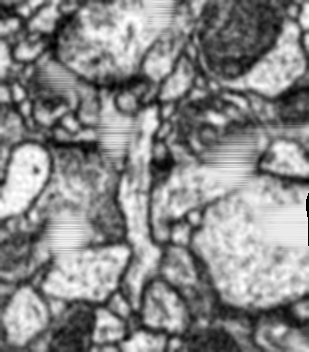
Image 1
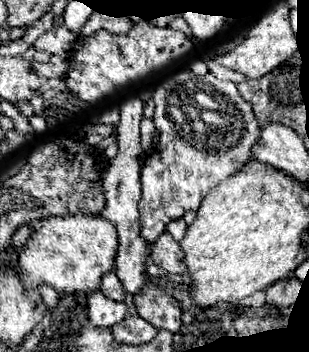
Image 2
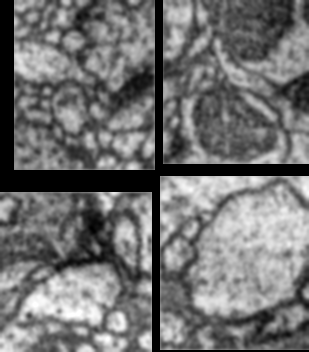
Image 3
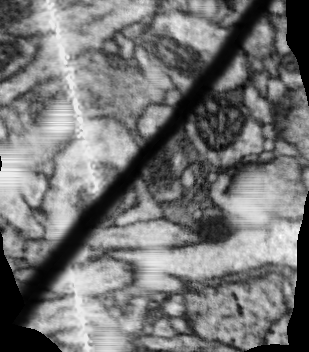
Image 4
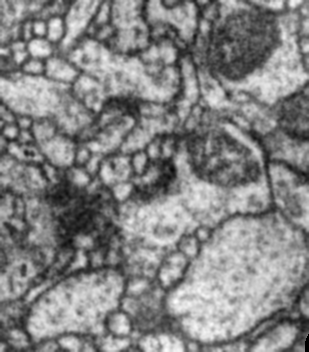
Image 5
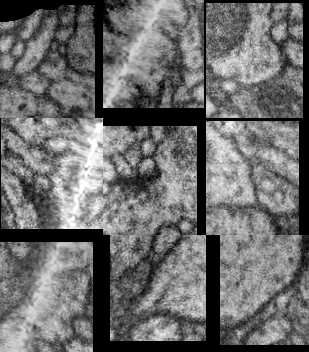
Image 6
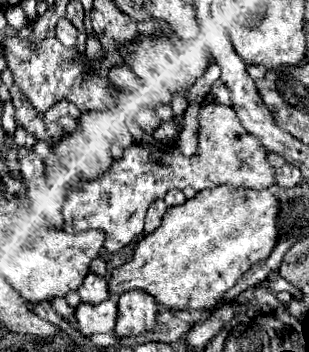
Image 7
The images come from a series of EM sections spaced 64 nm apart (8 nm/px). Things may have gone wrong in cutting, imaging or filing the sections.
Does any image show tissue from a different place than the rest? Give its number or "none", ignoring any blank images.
4

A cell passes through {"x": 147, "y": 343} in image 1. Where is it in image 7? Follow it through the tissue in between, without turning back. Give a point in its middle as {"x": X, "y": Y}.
{"x": 101, "y": 317}

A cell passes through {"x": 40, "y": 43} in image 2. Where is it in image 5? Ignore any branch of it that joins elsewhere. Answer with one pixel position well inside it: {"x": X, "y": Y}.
{"x": 39, "y": 49}

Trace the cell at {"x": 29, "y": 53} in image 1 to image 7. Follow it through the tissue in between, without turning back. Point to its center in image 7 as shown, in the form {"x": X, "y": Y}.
{"x": 68, "y": 35}

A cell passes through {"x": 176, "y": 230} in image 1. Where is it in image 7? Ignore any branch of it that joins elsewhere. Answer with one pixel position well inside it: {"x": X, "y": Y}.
{"x": 175, "y": 197}

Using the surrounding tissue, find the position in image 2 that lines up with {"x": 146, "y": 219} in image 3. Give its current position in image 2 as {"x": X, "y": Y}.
{"x": 144, "y": 190}

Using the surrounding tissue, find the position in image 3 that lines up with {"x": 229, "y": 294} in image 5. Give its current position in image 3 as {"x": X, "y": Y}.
{"x": 230, "y": 276}

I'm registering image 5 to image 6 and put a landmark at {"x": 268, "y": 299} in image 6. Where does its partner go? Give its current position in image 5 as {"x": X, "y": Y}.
{"x": 264, "y": 314}

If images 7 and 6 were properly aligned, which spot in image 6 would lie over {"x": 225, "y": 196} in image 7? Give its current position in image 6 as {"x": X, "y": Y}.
{"x": 222, "y": 224}

